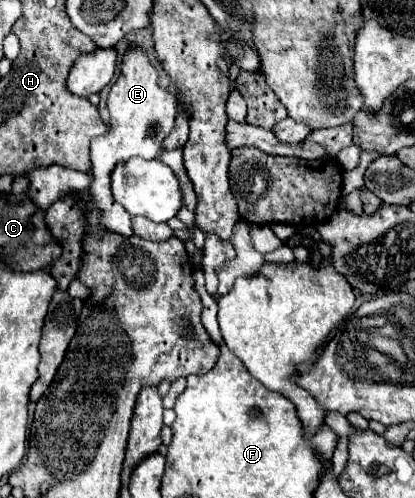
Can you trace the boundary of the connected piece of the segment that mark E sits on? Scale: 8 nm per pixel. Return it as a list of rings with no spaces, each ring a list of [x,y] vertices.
[[[132,49],[120,67],[120,77],[112,85],[108,95],[108,111],[110,111],[110,129],[106,135],[96,137],[92,141],[90,161],[92,161],[92,183],[90,197],[98,201],[98,209],[102,209],[102,225],[106,229],[114,229],[114,233],[122,233],[124,237],[132,237],[130,215],[122,205],[114,205],[114,197],[110,197],[110,173],[116,163],[128,161],[130,157],[156,159],[160,153],[160,143],[174,127],[174,119],[178,113],[178,101],[172,93],[158,87],[158,73],[148,61],[148,55],[142,49]]]

